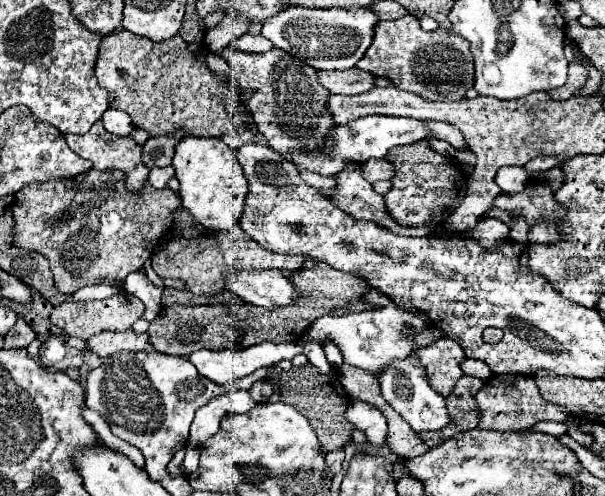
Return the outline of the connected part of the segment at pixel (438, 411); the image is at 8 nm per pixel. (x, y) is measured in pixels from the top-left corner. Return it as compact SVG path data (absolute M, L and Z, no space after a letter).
M413 353L405 357L403 361L395 361L393 365L387 365L387 369L383 369L377 375L377 381L381 387L383 399L413 427L413 431L435 431L449 423L449 411L445 407L445 397L441 397L429 385L425 367L421 365L421 361L417 361Z

